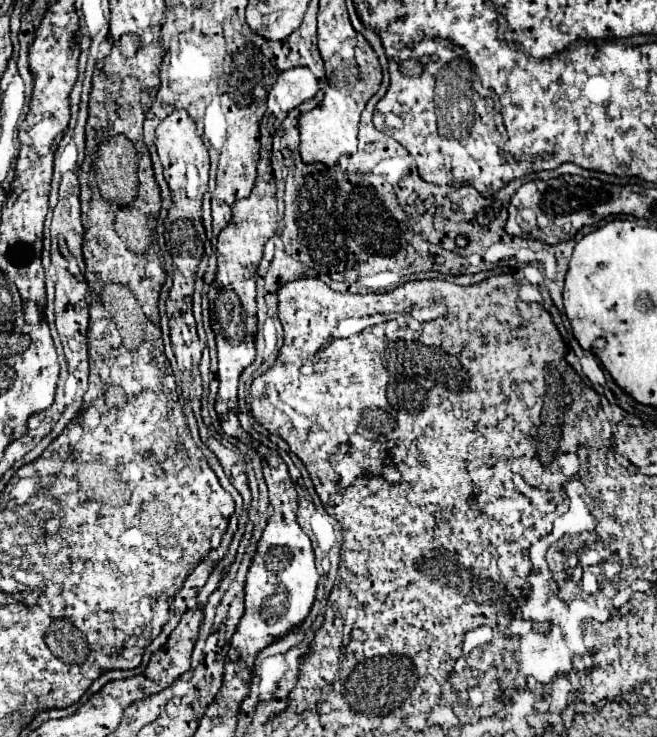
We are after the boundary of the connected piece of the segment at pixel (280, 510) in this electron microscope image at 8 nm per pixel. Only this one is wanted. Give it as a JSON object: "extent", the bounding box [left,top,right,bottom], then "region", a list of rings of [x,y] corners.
{"extent":[208,446,318,716],"region":[[[266,446],[258,448],[262,456],[262,468],[264,468],[264,480],[270,494],[270,504],[274,508],[272,518],[268,520],[264,534],[258,542],[256,554],[252,558],[252,564],[246,574],[246,614],[242,616],[230,644],[228,664],[224,664],[224,686],[214,698],[214,704],[208,708],[208,716],[238,716],[238,706],[242,698],[248,694],[250,674],[254,666],[256,654],[266,648],[272,640],[284,636],[294,626],[302,624],[308,616],[316,586],[318,586],[318,572],[314,566],[314,552],[310,546],[310,538],[304,534],[304,530],[296,522],[296,508],[298,498],[294,484],[290,480],[288,468],[278,452],[268,450]]]}

